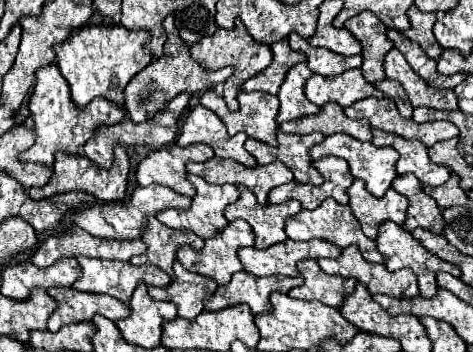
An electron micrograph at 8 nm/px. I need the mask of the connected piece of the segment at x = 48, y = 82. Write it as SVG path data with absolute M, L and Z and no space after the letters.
M56 65L44 67L36 75L36 87L30 97L30 115L34 121L34 131L36 131L36 141L34 145L20 153L22 163L40 163L46 167L54 165L54 155L58 151L68 153L68 155L78 155L78 149L96 135L96 129L100 125L114 125L120 123L126 117L126 111L116 107L114 103L106 99L94 99L90 101L84 109L76 109L70 99L70 87L68 81L60 75Z

